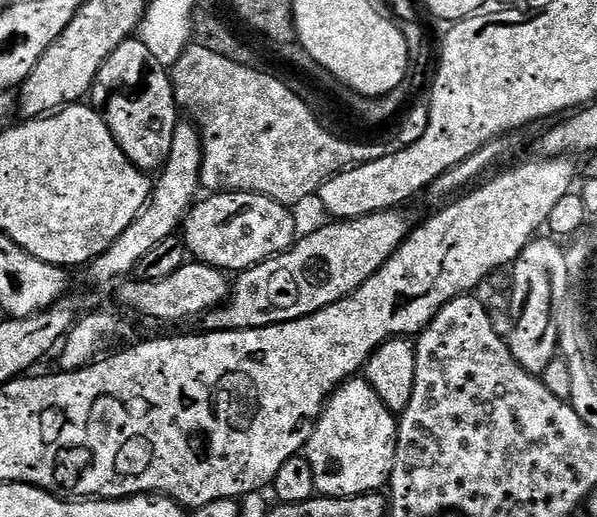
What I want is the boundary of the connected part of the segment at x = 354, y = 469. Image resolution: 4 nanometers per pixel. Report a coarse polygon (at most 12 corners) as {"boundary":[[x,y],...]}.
{"boundary":[[363,378],[303,452],[322,497],[384,489],[399,420]]}

